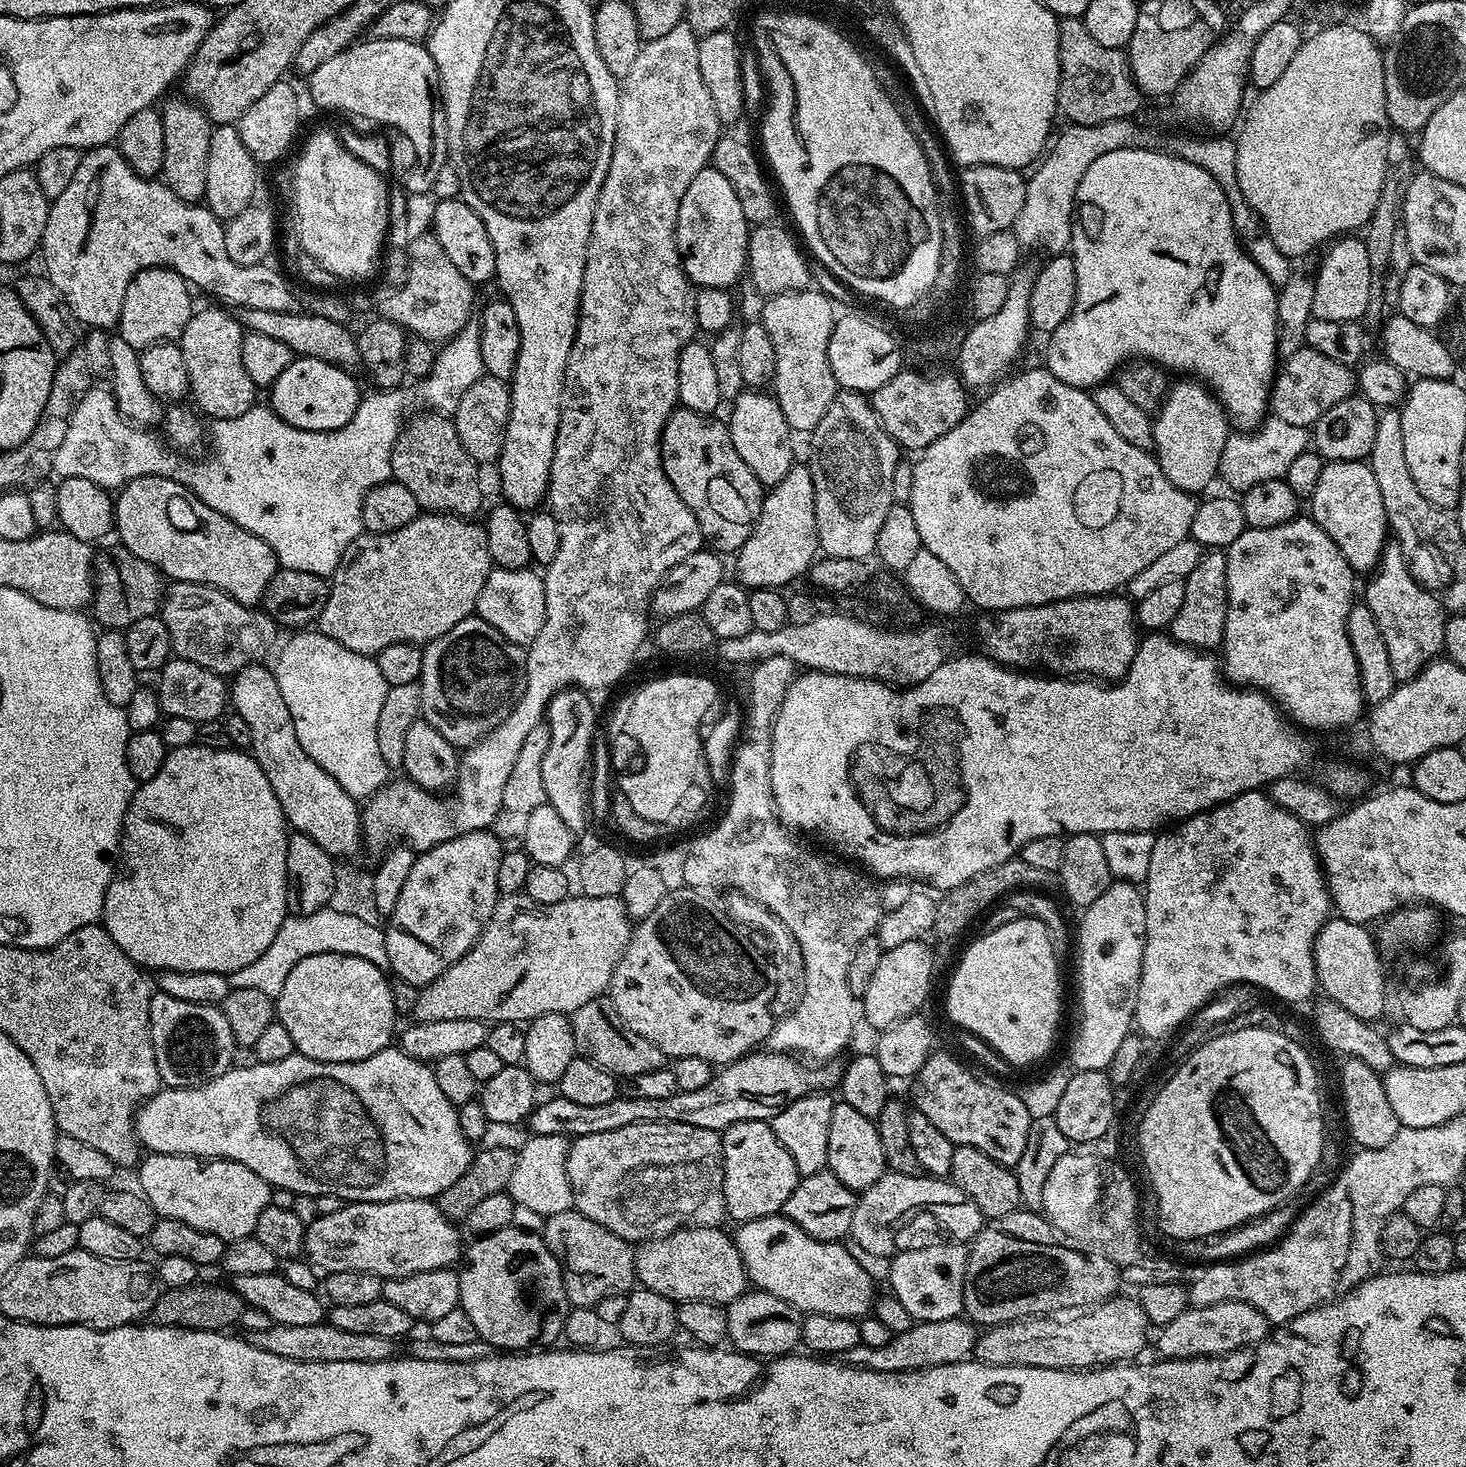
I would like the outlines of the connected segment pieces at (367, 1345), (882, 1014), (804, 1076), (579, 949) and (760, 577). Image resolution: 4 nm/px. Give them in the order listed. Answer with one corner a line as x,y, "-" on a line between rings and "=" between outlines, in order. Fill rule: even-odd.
321,1322
314,1326
282,1326
274,1324
270,1330
247,1333
248,1343
266,1350
266,1354
278,1354
278,1358
290,1358
298,1362
382,1362
397,1355
397,1341
375,1334
354,1334
338,1330
338,1326
=
915,940
885,951
862,997
864,1016
870,1027
875,1030
889,1028
894,1022
917,1015
923,1009
920,1007
932,992
932,952
926,945
924,940
=
756,1050
743,1056
741,1060
735,1060
733,1064
723,1065
706,1086
689,1092
677,1090
666,1098
638,1098
631,1094
618,1094
610,1102
602,1102
598,1106
581,1106
558,1094
550,1102
537,1104
533,1108
528,1115
526,1128
533,1136
560,1135
575,1138
620,1134
626,1126
659,1122
685,1124
723,1133
724,1129
738,1122
771,1121
790,1102
835,1089
841,1080
841,1071
841,1065
836,1065
836,1062
820,1062
813,1066
787,1052
=
523,894
500,896
486,922
486,926
480,931
480,936
472,944
470,951
454,963
449,964
448,969
442,975
434,978
434,982
425,984
419,989
414,1013
415,1019
419,1022
446,1022
449,1018
474,1018
485,1022
527,1022
551,1012
571,1014
574,1010
578,1010
578,1006
586,1006
586,1002
596,1000
609,991
616,964
626,950
633,927
633,921
629,920
628,911
620,896
590,898
583,894
572,894
567,900
553,904
539,904
=
793,463
782,482
771,485
762,502
760,516
750,538
735,553
735,579
745,588
783,589
783,584
803,577
818,556
816,519
814,518
814,482
807,463

